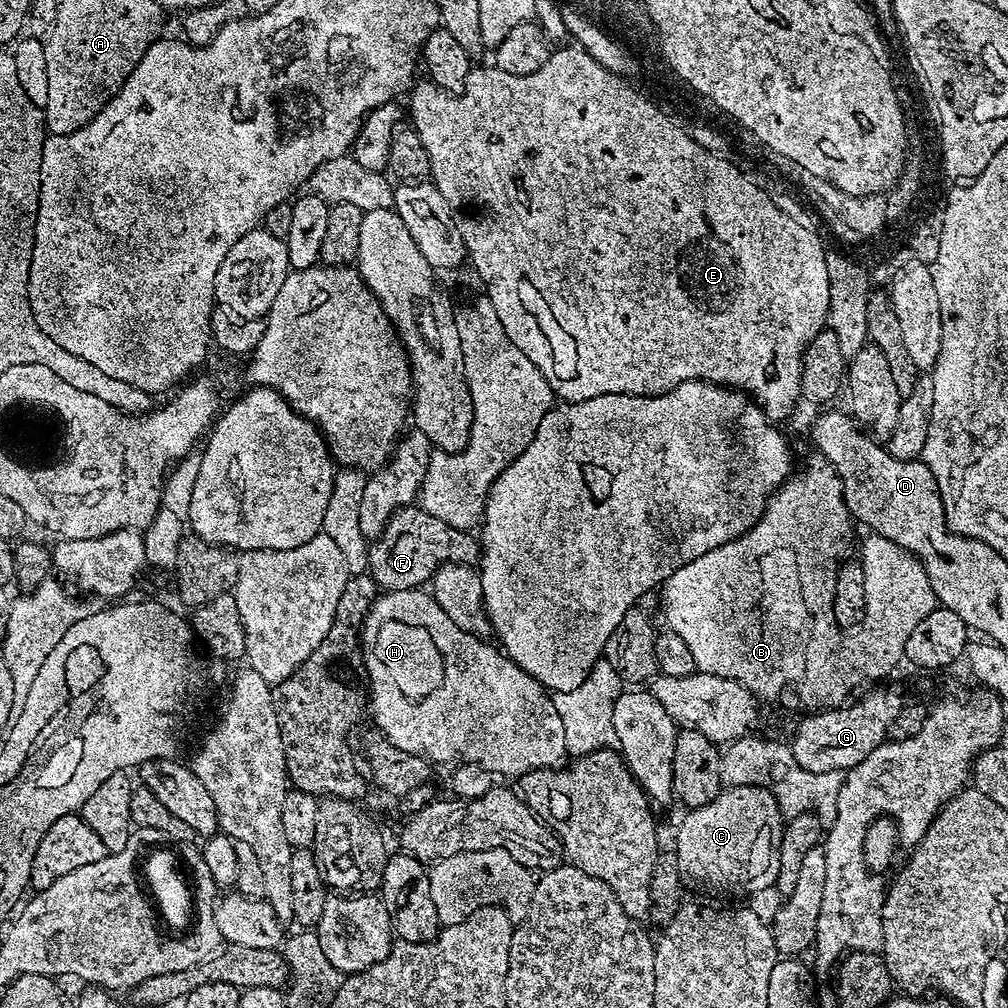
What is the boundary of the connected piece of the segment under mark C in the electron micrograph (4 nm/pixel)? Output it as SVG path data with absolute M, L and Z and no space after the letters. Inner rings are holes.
M756 786L723 789L713 802L689 809L684 815L686 816L676 834L676 844L672 848L677 854L678 868L685 885L714 892L736 892L742 896L749 896L775 885L779 870L781 836L786 820L773 794L768 790Z

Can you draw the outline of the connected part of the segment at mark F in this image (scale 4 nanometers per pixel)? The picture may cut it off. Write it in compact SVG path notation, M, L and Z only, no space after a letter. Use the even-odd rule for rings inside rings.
M405 506L392 515L381 536L367 549L367 571L384 592L410 591L427 585L444 564L475 565L480 558L480 541L471 531L463 532L426 514L419 506Z

